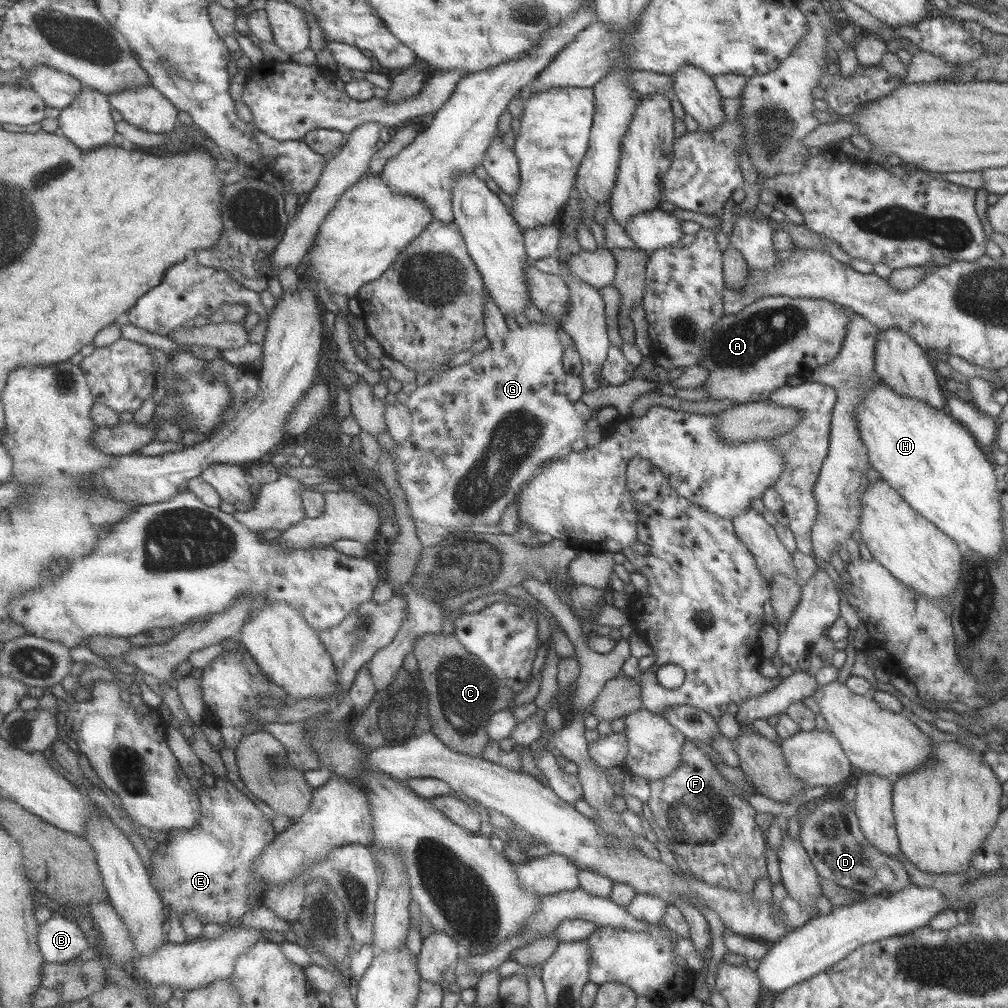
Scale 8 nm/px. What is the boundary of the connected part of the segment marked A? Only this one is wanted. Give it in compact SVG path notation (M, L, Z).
M783 296L775 297L763 297L755 303L745 306L738 314L723 314L720 320L717 320L710 328L704 333L702 337L701 352L700 352L700 366L707 370L707 379L705 380L705 392L707 392L707 400L731 400L733 404L752 403L768 400L769 395L776 391L777 388L781 388L787 382L787 376L797 376L797 372L800 366L807 366L815 369L819 366L824 366L832 362L841 349L846 334L846 323L848 322L848 314L846 310L840 305L837 306L834 303L827 300L815 299L815 298L791 298Z

